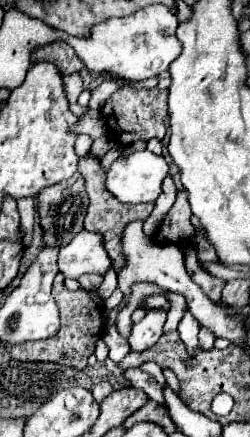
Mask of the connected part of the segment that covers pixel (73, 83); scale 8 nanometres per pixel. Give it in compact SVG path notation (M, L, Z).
M70 74L70 76L64 76L64 82L66 82L66 92L68 92L68 98L72 104L76 104L80 92L84 90L84 84L82 84L82 78L80 74Z

